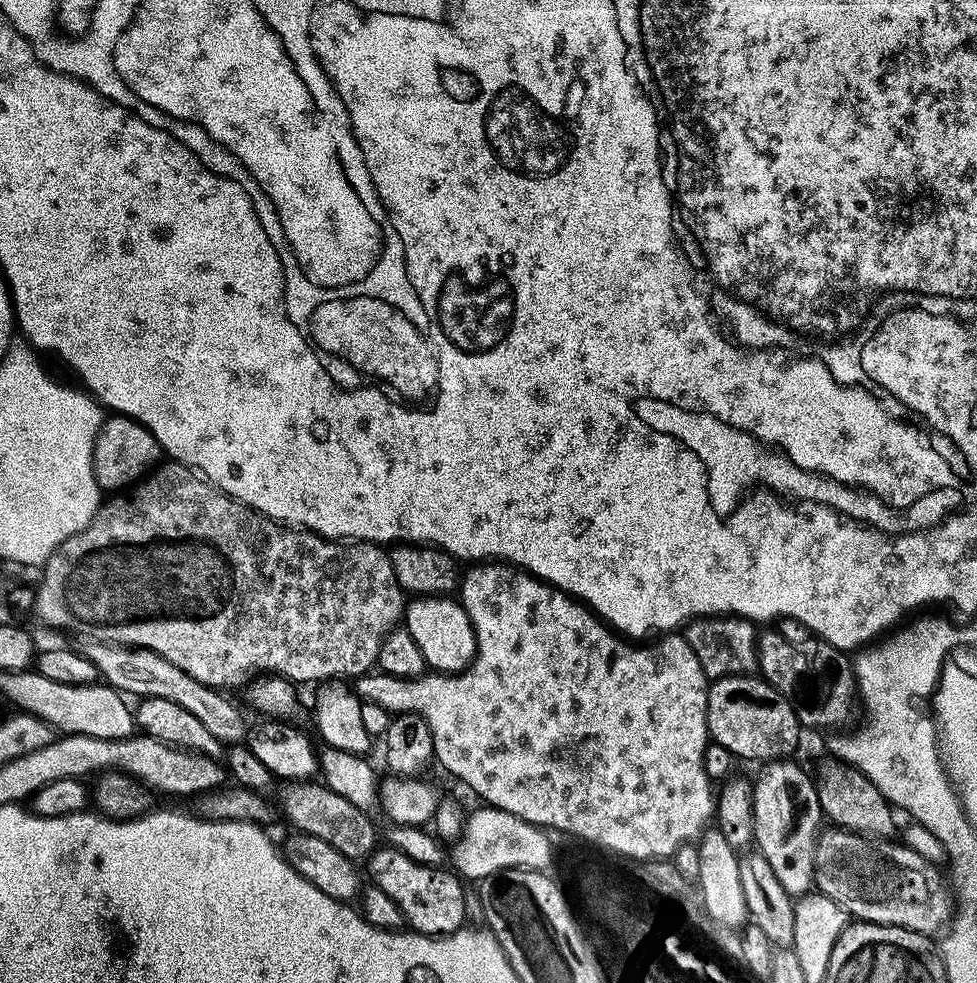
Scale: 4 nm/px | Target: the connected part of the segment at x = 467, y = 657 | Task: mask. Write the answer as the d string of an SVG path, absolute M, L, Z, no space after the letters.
M418 596L409 599L402 624L418 644L418 649L433 671L442 674L463 671L476 656L476 635L459 599L448 596Z

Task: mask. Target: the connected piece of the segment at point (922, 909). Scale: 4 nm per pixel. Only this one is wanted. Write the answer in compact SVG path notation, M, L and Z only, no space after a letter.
M833 827L831 831L821 831L816 842L814 884L819 895L838 902L838 906L842 906L849 917L865 924L889 924L933 934L936 931L939 933L949 923L954 912L949 881L940 877L938 869L928 869L927 862L914 849L904 844L892 844L896 842L888 838L862 836L859 832L846 832L842 828Z

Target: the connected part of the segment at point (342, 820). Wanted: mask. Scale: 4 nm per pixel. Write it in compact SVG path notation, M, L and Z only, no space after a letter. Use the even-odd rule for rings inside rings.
M288 782L280 792L280 808L284 816L293 824L297 833L305 836L317 836L322 842L330 842L334 850L346 854L354 862L367 861L376 851L376 828L372 825L372 816L358 810L354 802L346 802L342 794L324 787L320 782Z

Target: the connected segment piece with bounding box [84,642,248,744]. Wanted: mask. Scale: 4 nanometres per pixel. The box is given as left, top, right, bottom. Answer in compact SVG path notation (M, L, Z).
M92 642L85 649L85 655L94 662L97 673L109 687L118 692L135 698L154 696L165 698L189 710L190 714L202 722L202 726L222 744L241 743L248 732L248 722L245 722L241 712L224 696L219 689L206 686L197 679L190 678L185 671L179 670L160 655L145 648L125 648L118 644L107 642Z

